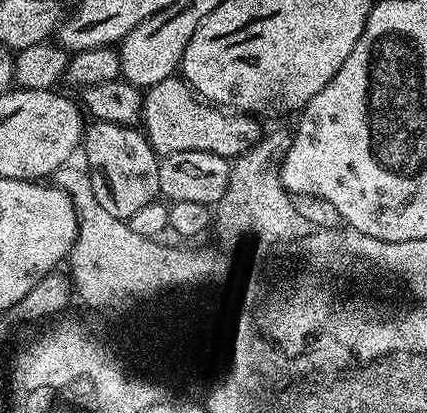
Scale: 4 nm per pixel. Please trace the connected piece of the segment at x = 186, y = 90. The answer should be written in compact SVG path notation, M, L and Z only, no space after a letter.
M179 75L147 86L143 98L142 132L160 157L174 155L174 151L210 151L214 155L235 159L262 136L262 128L255 116L235 111L227 113L197 97Z

